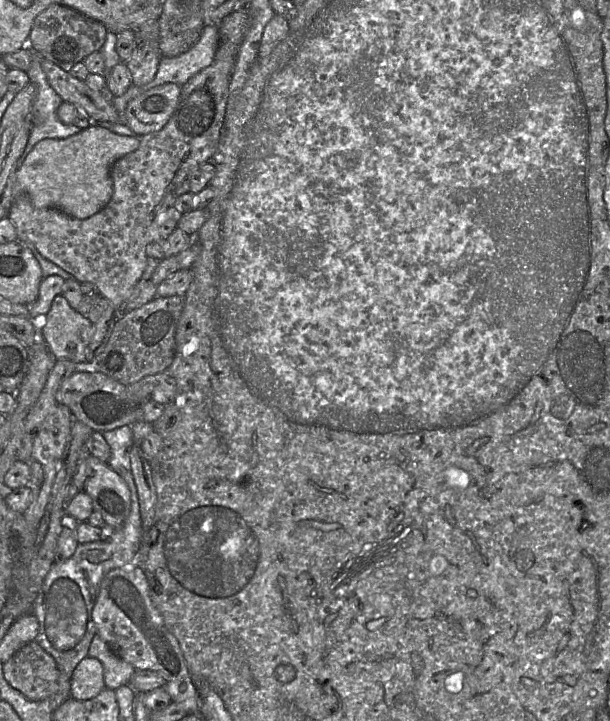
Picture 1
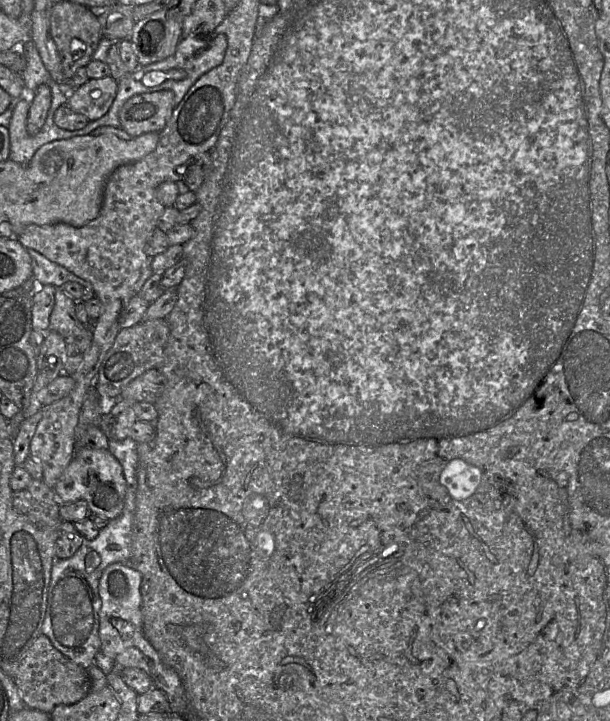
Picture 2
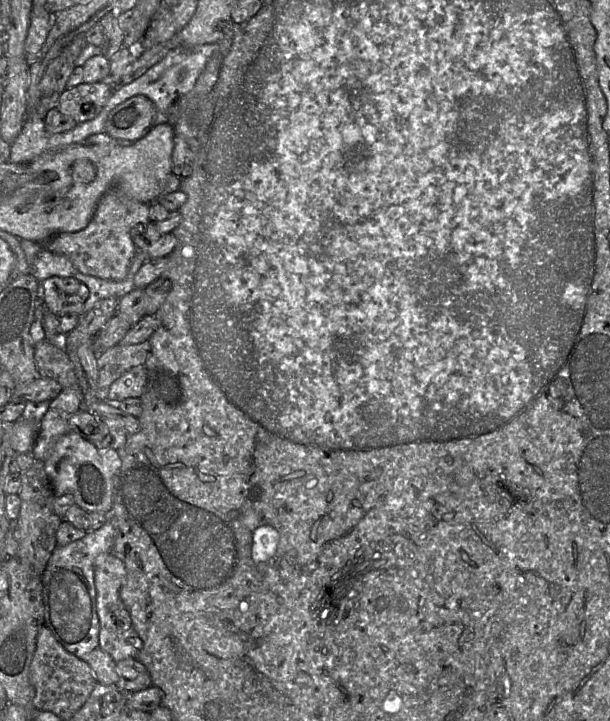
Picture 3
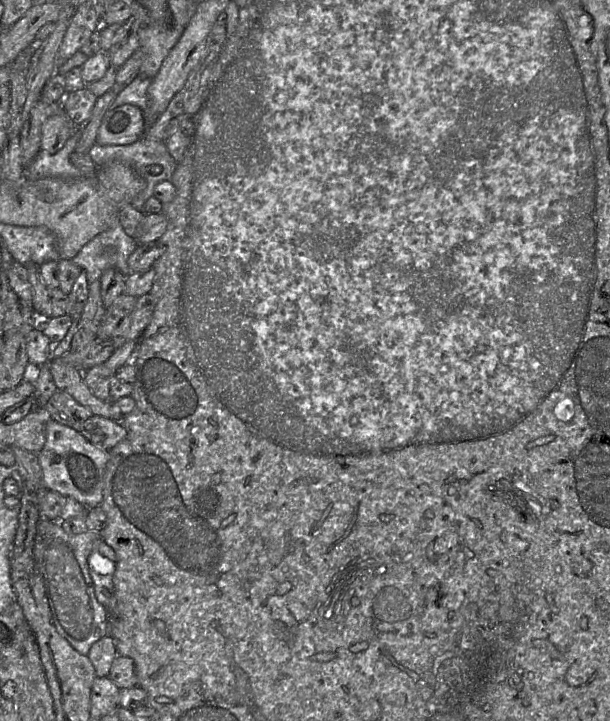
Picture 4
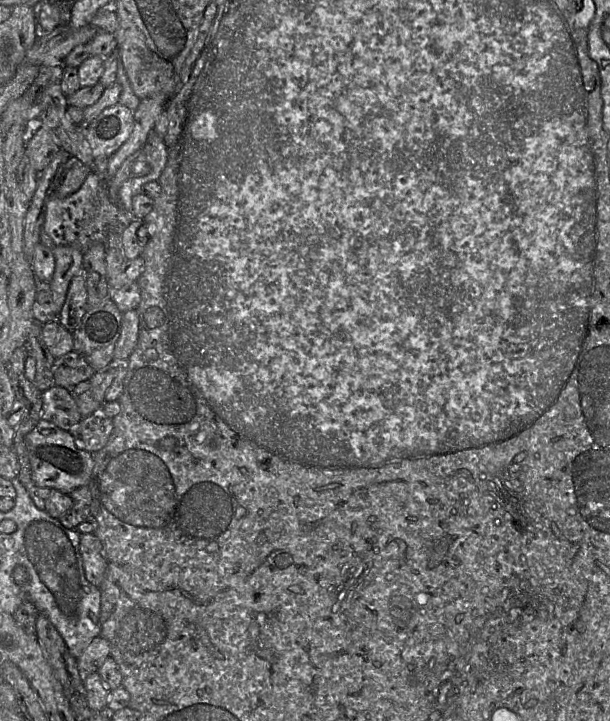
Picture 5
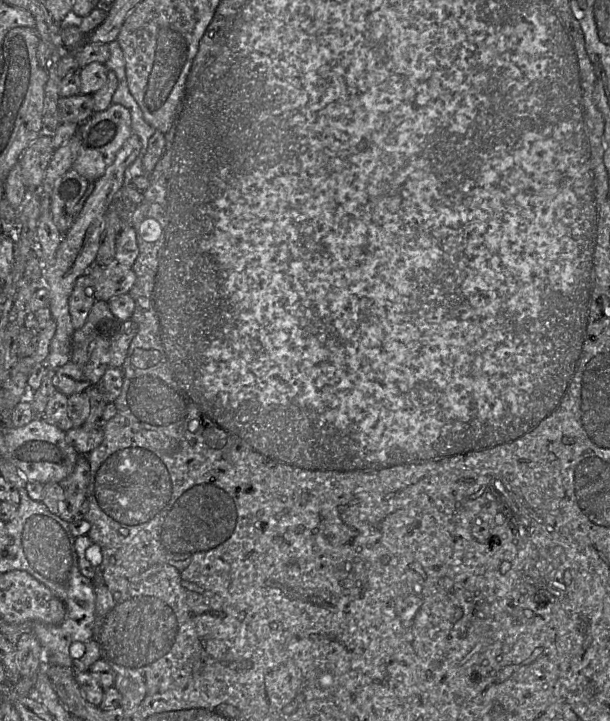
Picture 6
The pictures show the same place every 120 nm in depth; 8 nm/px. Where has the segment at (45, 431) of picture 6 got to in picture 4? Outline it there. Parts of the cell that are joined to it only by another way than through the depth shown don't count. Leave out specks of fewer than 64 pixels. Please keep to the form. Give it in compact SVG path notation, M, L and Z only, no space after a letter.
M51 418L46 421L45 431L45 444L37 455L46 489L72 498L88 509L100 506L109 451L93 446L80 433Z

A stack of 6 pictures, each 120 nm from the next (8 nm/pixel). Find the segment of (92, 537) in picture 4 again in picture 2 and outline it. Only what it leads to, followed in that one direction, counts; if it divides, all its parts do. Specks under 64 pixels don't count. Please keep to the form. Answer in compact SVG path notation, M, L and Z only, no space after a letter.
M129 436L124 440L109 440L108 442L108 449L121 464L126 481L126 495L123 511L117 518L109 520L108 524L99 530L98 535L93 540L84 540L81 547L73 556L62 560L55 559L51 569L46 610L44 612L44 620L42 624L42 634L49 638L52 645L65 657L84 669L95 664L95 657L97 653L101 651L101 642L99 638L99 612L101 608L101 599L98 593L100 577L104 569L110 564L127 563L132 548L132 530L136 509L137 491L137 443Z

